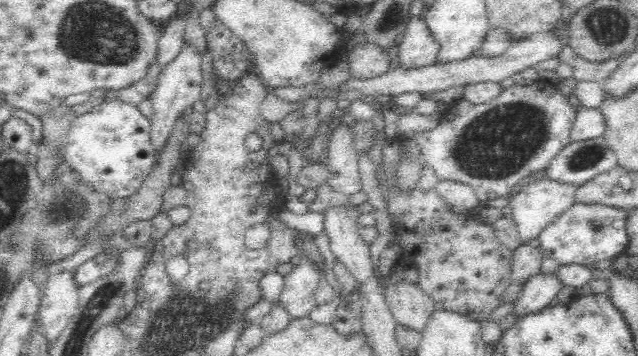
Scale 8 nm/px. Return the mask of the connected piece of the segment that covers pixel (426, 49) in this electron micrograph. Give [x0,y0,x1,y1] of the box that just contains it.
[398,16,438,70]

